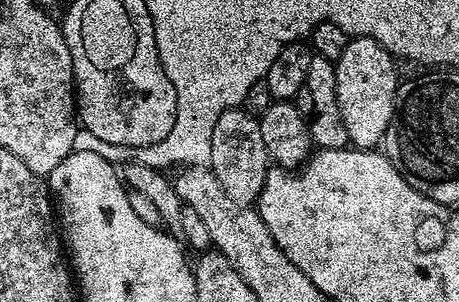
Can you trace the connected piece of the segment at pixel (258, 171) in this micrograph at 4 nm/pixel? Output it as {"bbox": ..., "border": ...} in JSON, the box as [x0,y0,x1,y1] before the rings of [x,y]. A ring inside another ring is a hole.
{"bbox":[210,108,269,206],"border":[[[242,108],[221,112],[217,125],[213,127],[213,148],[211,149],[210,170],[217,176],[221,188],[237,200],[237,204],[251,206],[258,203],[259,193],[267,179],[269,159],[265,140],[261,140],[261,128],[256,115],[248,114]]]}

